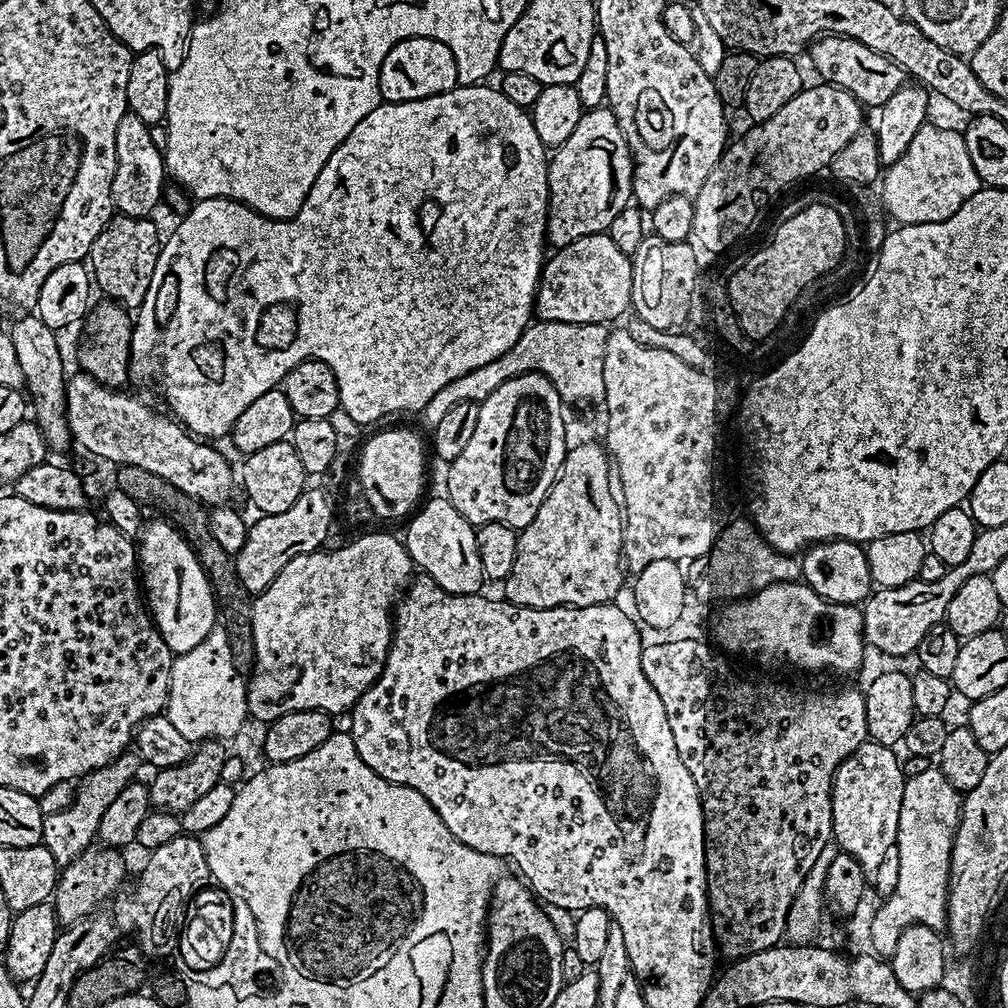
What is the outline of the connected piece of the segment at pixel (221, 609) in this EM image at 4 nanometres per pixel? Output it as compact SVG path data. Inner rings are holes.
M119 464L113 472L115 474L112 482L116 488L126 493L128 497L139 501L141 507L147 508L148 506L158 511L155 513L162 513L180 529L184 537L187 538L188 544L194 548L200 565L211 582L212 592L215 594L220 624L226 630L226 636L229 639L234 670L243 676L249 675L253 671L255 660L253 628L251 626L252 600L249 592L238 582L233 559L222 549L209 528L209 509L194 499L192 495L178 490L176 486L166 482L160 475L150 474L142 466ZM162 510L163 512L160 512Z

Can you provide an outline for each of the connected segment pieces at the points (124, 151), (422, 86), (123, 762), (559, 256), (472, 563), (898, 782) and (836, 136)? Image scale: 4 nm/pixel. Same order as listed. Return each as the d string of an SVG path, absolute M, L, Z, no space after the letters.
M127 112L118 122L118 134L114 138L116 169L112 179L112 203L121 216L153 215L156 203L161 203L166 189L166 169L161 145L152 141L153 129L133 112Z
M415 36L398 42L386 54L380 67L380 98L389 104L414 102L418 98L430 98L434 94L449 92L458 84L458 66L450 46L429 36Z
M130 750L121 753L115 760L96 771L88 772L79 781L76 798L68 808L62 812L50 812L45 815L41 843L50 850L57 867L63 868L70 865L76 857L93 845L106 807L114 802L128 784L137 779L136 774L139 768L142 768L142 761L137 753Z
M607 232L586 234L586 238L570 242L570 246L555 249L540 269L534 312L541 320L608 326L631 306L632 258L614 246Z
M427 500L415 509L414 515L407 521L408 533L402 536L413 565L435 584L442 586L442 590L459 596L479 593L480 583L485 583L486 577L482 562L478 562L476 528L469 520L462 518L462 514L458 514L451 500Z
M865 742L858 746L858 750L854 750L854 754L850 754L841 762L836 771L836 776L832 780L832 840L838 845L839 851L849 852L856 861L864 867L865 876L870 878L871 887L877 888L881 894L892 892L898 886L898 874L900 873L900 851L896 843L898 842L898 822L900 821L900 811L902 810L902 794L904 793L905 775L902 767L901 757L895 756L893 749L883 742Z
M816 82L813 88L805 87L794 98L790 98L790 102L786 102L786 106L782 106L774 118L755 123L744 136L731 141L716 164L716 171L706 178L706 182L702 182L701 190L693 197L695 212L692 236L695 241L698 240L697 245L705 245L712 252L720 252L727 244L734 243L743 234L744 228L751 226L760 203L803 176L812 176L823 168L825 171L838 150L842 150L842 146L846 146L846 142L854 139L865 127L864 115L866 112L860 101L855 100L845 88Z

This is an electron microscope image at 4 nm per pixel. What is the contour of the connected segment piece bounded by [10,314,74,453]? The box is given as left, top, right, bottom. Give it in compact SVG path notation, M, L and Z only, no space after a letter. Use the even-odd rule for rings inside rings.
M20 314L10 327L10 335L14 342L14 354L18 358L18 366L22 366L24 388L30 397L30 412L34 423L40 427L44 440L53 453L64 452L73 447L72 431L68 425L68 406L66 403L66 371L64 372L64 356L60 353L60 344L56 341L57 329L46 326L35 314Z

